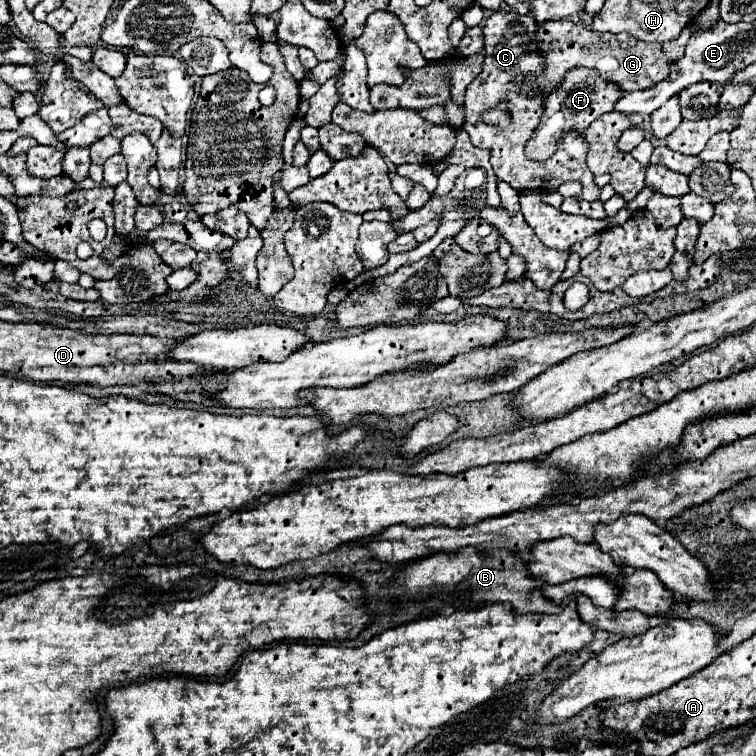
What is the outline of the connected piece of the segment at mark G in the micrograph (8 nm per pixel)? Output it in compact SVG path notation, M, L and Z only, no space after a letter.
M545 21L545 23L539 23L535 31L537 49L545 61L545 69L539 75L527 73L527 79L519 83L519 91L527 93L527 91L541 89L543 93L549 93L563 83L565 73L577 67L595 69L603 79L607 79L609 83L615 83L623 93L645 91L669 77L671 65L683 57L685 45L695 33L697 33L697 27L687 25L675 41L645 43L627 33L617 33L617 35L597 33L573 21Z

